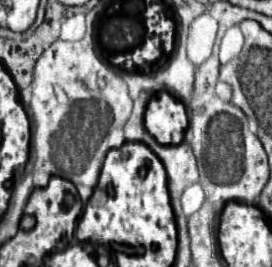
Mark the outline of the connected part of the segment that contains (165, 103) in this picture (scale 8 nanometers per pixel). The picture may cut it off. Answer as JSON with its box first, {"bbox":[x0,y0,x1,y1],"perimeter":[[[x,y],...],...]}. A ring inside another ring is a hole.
{"bbox":[145,92,189,144],"perimeter":[[[155,92],[147,104],[145,128],[159,144],[181,144],[189,126],[187,110],[173,94]]]}

